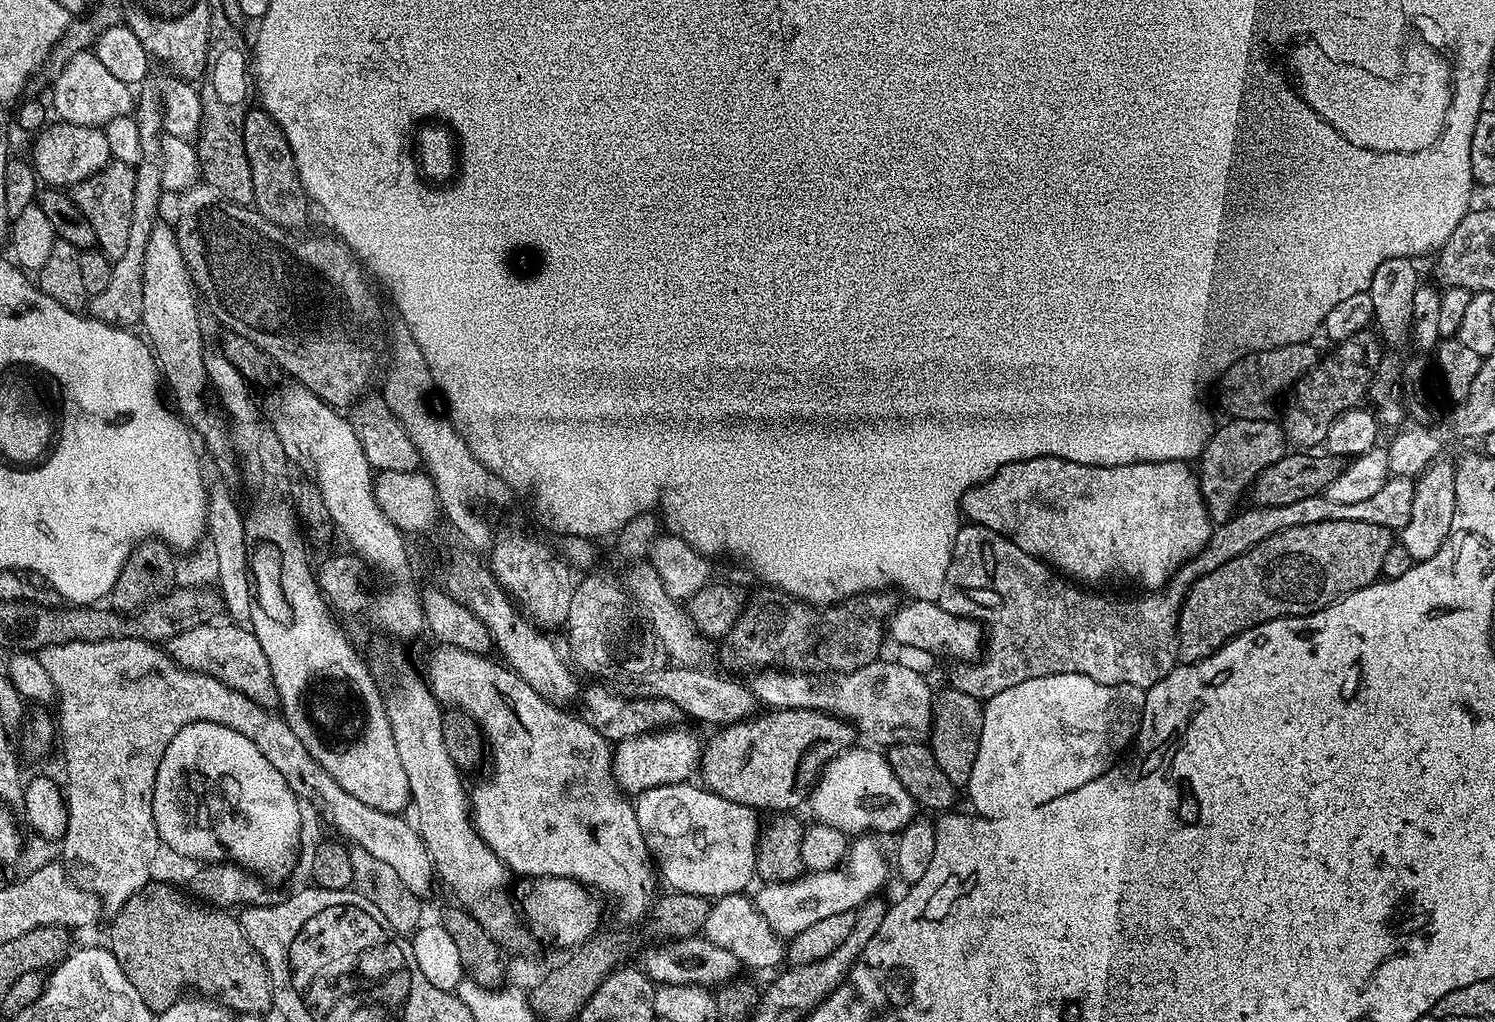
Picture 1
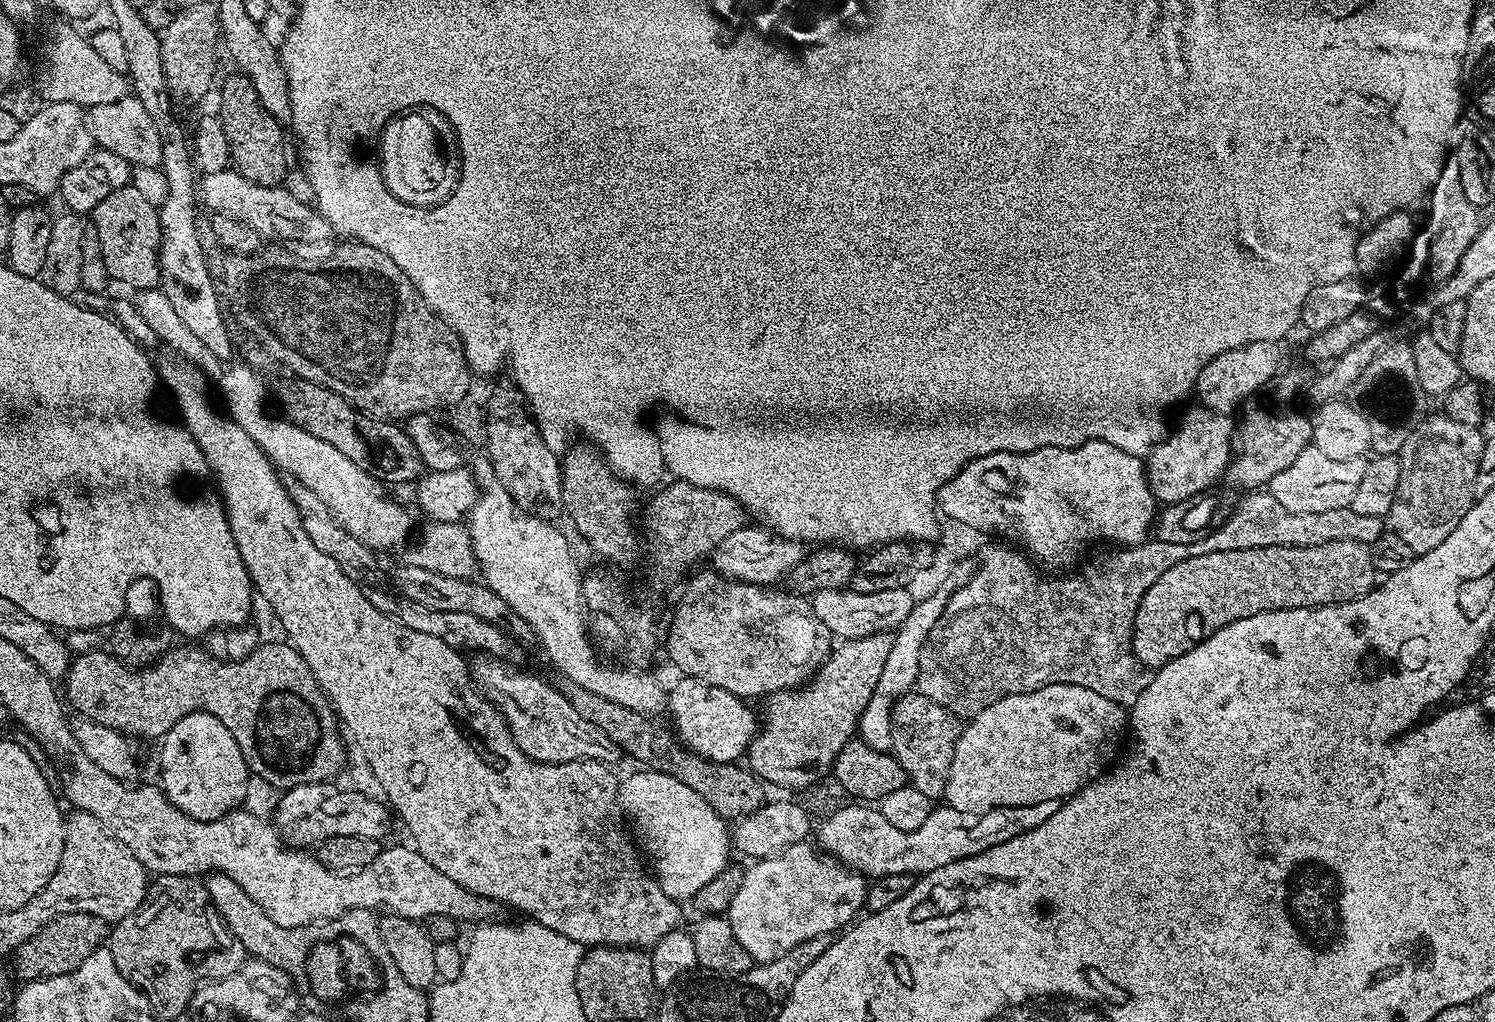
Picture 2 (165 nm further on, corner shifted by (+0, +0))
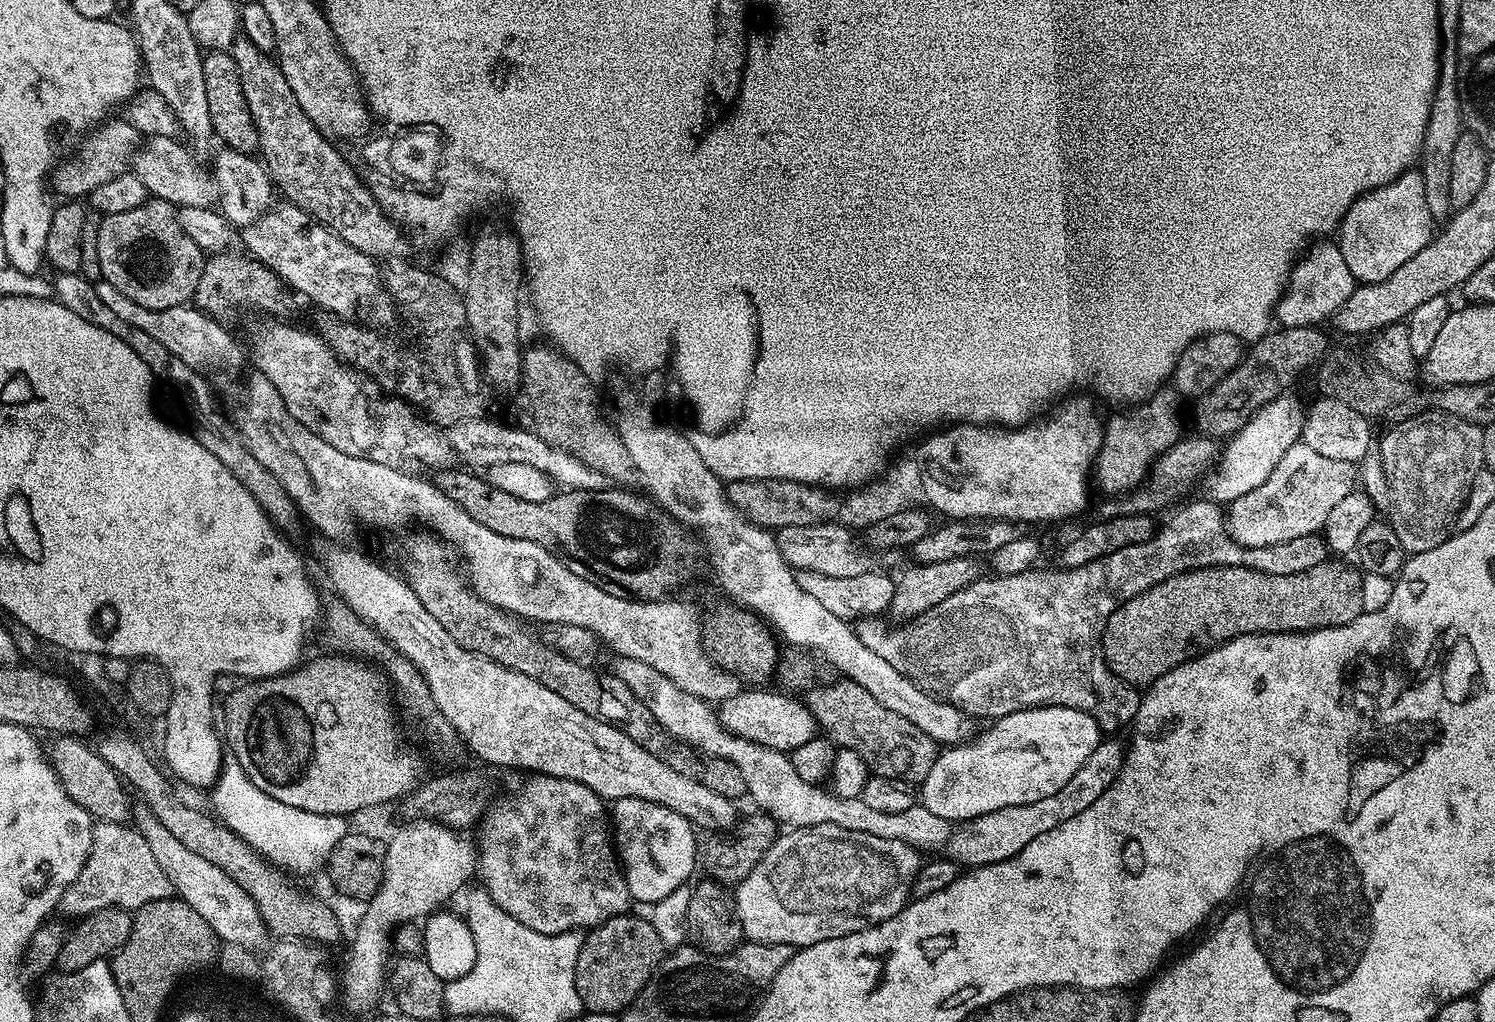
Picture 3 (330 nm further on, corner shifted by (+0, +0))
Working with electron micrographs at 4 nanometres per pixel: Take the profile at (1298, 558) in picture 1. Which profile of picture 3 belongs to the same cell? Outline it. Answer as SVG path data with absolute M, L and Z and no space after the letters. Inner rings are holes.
M1329 558L1300 574L1266 574L1262 570L1225 564L1213 568L1189 568L1187 572L1174 574L1131 596L1108 616L1102 639L1104 660L1109 670L1125 684L1147 686L1162 678L1162 674L1171 668L1177 668L1235 636L1255 632L1310 632L1314 628L1337 628L1346 622L1354 622L1354 618L1366 610L1365 577L1355 567L1352 569L1344 563L1348 562Z

